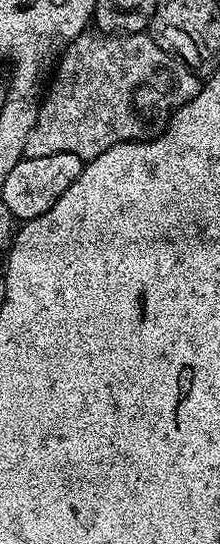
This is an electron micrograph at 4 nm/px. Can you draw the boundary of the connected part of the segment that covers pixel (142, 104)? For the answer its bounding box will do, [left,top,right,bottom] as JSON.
[25,31,202,162]

